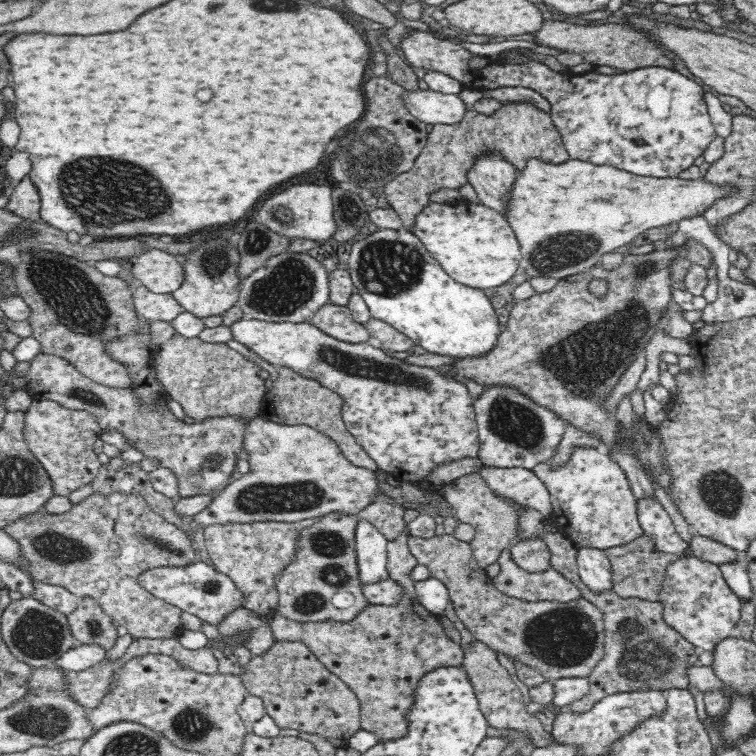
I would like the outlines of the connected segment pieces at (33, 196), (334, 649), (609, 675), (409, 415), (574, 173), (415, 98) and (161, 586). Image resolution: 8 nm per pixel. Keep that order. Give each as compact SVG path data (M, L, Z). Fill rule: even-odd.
M29 176L17 183L13 194L9 197L6 209L26 221L42 224L40 218L40 193Z
M400 533L396 538L387 542L388 576L393 582L400 583L402 588L401 599L396 606L372 605L368 610L362 610L356 618L348 622L294 622L273 612L266 618L271 626L273 638L276 641L301 642L310 647L312 654L333 672L358 698L361 710L361 725L366 730L376 733L380 741L396 741L407 735L407 722L405 716L409 708L416 701L412 701L416 683L428 672L443 666L460 667L463 663L462 650L454 644L448 636L444 636L438 616L428 612L416 599L413 582L408 573L418 564L411 550L408 548L405 533Z
M496 496L500 501L518 508L518 530L512 537L511 544L521 539L542 538L547 543L551 555L551 567L562 574L581 592L581 598L587 599L603 612L605 630L605 653L600 662L594 666L589 680L588 695L568 706L572 714L584 714L594 707L602 698L612 694L627 693L637 690L686 689L689 684L687 670L697 664L698 649L682 638L672 627L663 621L663 608L660 601L645 601L636 597L624 598L612 589L592 592L578 574L576 563L577 548L564 534L548 532L545 528L549 518L539 510L522 505L510 498Z
M242 318L235 323L233 323L230 327L232 327L232 336L234 336L235 340L238 342L242 342L251 348L258 354L276 366L279 367L288 367L291 368L296 374L299 374L302 378L312 378L315 379L316 382L319 382L324 388L328 388L339 394L343 399L343 408L341 410L341 415L343 422L346 426L346 429L354 439L356 443L359 444L366 455L376 463L376 467L381 472L387 472L391 474L396 481L399 482L416 482L423 484L426 482L428 474L434 471L436 468L444 466L446 464L453 463L455 461L464 460L464 458L479 458L480 451L480 440L477 432L477 423L475 418L475 410L473 407L473 397L470 395L468 389L466 389L466 385L464 383L458 381L456 377L452 376L452 374L448 373L448 369L445 368L434 368L430 366L420 366L412 363L408 363L408 361L404 361L404 359L388 356L388 354L384 351L384 349L377 345L376 342L373 341L364 341L359 343L350 343L344 342L340 339L328 335L324 331L320 330L318 327L310 324L296 323L296 322L268 322L261 320L248 320L246 318Z
M532 157L523 169L515 170L516 186L512 186L512 202L508 202L508 224L516 232L520 242L521 259L519 269L529 278L563 279L590 269L601 262L602 255L618 246L628 244L642 231L658 228L682 218L702 214L720 197L731 193L731 186L716 186L711 182L682 180L676 177L645 177L610 165L595 165L592 162L568 159L559 165Z
M430 89L407 90L403 102L408 112L423 123L454 125L462 121L467 110L457 94L444 94Z
M194 562L182 567L160 566L142 573L138 583L174 608L195 614L200 620L206 620L214 626L229 610L246 605L246 596L235 586L232 579L204 562Z

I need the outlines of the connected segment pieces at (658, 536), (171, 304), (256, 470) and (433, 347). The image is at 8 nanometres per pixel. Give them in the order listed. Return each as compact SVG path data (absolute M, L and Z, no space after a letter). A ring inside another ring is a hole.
M646 496L636 502L637 518L643 534L653 542L658 552L682 555L689 548L672 525L672 519L655 496Z
M144 285L132 290L135 310L147 320L166 320L170 322L185 310L174 298L173 293L156 294Z
M260 415L244 430L244 453L248 455L250 470L238 480L230 481L224 491L218 492L212 504L194 515L199 528L214 524L232 524L252 521L296 522L328 513L358 514L366 505L376 502L379 482L372 471L354 466L340 451L338 444L310 425L285 425L271 422Z
M378 228L353 242L349 251L348 266L351 281L365 300L371 318L387 322L427 351L462 360L466 357L483 356L495 345L500 332L500 318L496 317L490 300L484 296L482 290L454 282L448 274L444 274L444 270L430 256L422 241L410 230Z

